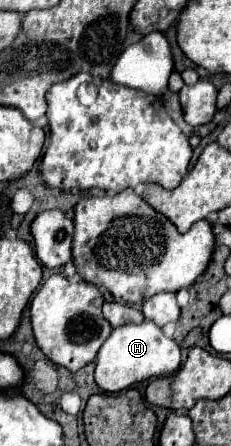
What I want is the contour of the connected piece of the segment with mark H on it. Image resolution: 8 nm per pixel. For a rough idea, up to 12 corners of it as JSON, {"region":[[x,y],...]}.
{"region":[[150,320],[112,330],[94,378],[104,392],[172,374],[178,344]]}

